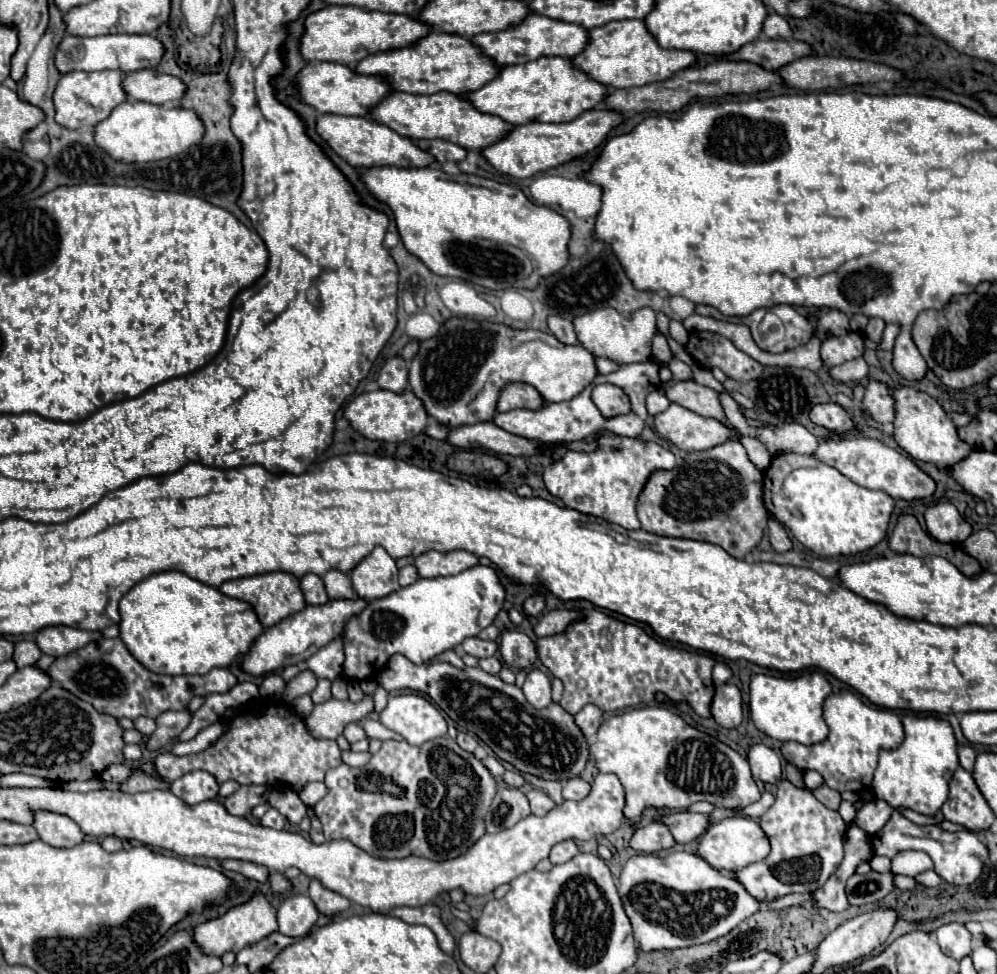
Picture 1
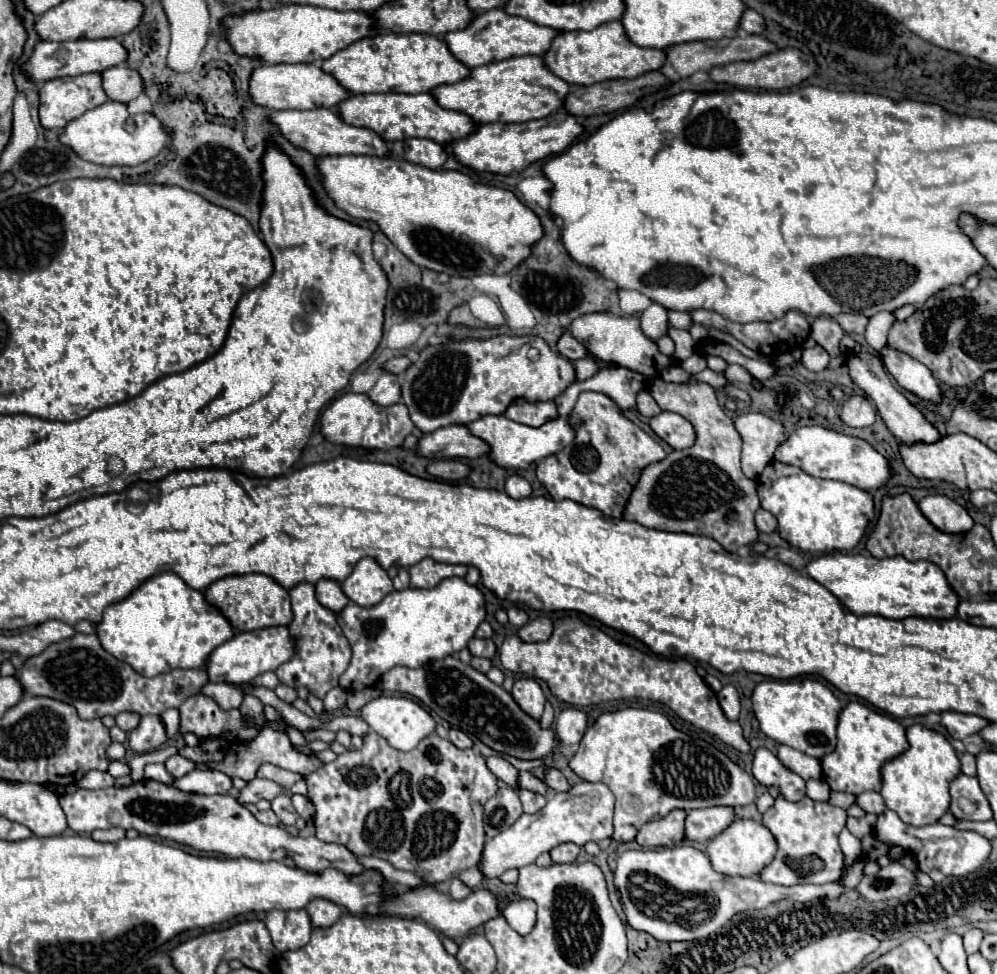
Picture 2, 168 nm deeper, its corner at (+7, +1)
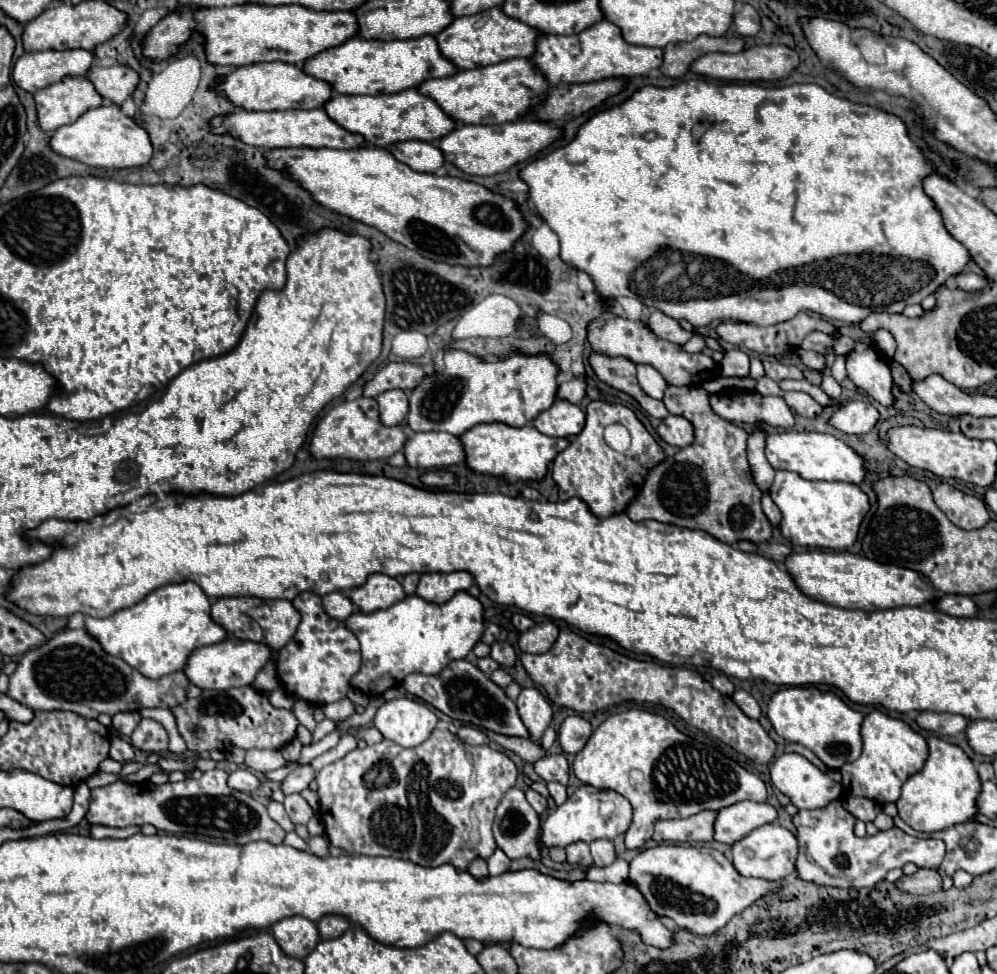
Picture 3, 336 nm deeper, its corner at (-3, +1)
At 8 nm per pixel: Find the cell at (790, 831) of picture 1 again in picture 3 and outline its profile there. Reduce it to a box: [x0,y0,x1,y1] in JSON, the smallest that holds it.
[793,801,945,889]

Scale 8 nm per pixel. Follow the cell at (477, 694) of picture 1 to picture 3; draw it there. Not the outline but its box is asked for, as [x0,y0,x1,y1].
[403,659,529,737]

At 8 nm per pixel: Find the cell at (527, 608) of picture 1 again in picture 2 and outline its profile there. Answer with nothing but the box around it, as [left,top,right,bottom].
[507,605,527,627]

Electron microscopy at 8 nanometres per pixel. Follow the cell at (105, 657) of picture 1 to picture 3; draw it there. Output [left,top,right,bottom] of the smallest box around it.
[7,629,189,719]

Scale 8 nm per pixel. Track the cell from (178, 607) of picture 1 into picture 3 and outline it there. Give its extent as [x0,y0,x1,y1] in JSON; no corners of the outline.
[85,581,227,679]

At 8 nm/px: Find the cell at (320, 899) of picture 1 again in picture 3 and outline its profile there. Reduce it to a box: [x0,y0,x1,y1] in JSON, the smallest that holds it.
[319,915,351,939]

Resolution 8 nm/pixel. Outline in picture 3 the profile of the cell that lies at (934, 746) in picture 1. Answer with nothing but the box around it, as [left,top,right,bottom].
[897,737,981,833]

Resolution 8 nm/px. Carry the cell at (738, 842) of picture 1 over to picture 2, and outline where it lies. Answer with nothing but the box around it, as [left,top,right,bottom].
[707,819,777,877]

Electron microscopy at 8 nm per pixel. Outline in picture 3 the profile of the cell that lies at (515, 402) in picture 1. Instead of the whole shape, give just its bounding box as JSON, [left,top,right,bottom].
[533,401,585,437]

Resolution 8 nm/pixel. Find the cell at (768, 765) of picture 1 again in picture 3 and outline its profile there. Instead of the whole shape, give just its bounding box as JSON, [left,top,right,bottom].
[771,753,843,809]

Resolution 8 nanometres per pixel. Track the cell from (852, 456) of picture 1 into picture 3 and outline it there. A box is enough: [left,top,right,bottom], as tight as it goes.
[765,431,865,483]

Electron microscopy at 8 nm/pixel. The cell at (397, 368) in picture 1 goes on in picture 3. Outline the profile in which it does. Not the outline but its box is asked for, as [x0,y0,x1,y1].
[377,389,407,427]

